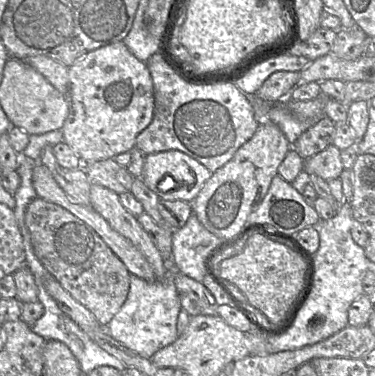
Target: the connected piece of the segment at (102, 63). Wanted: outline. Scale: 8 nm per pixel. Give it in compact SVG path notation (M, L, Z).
M123 41L115 42L87 53L68 68L68 116L62 127L64 143L81 159L83 164L113 159L131 151L136 137L152 121L154 115L154 88L145 62L137 59Z

